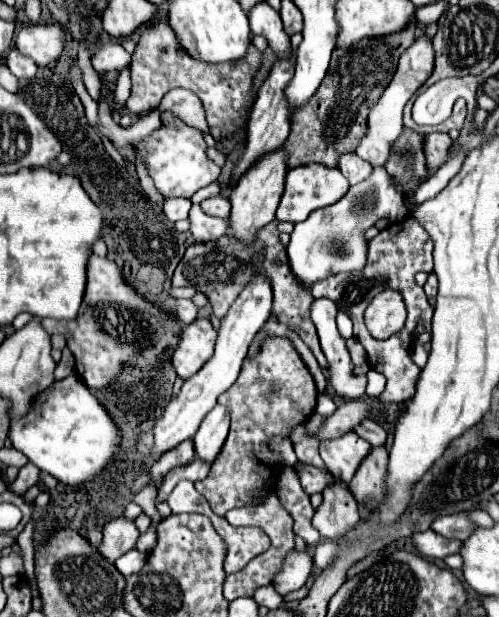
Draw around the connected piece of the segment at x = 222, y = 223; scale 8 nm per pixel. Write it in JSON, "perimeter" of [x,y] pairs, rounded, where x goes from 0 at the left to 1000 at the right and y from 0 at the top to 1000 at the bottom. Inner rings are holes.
{"perimeter":[[[385,331],[381,339],[381,376],[393,392],[421,392],[437,389],[461,373],[461,353],[437,353],[437,350],[417,350],[401,331]]]}

